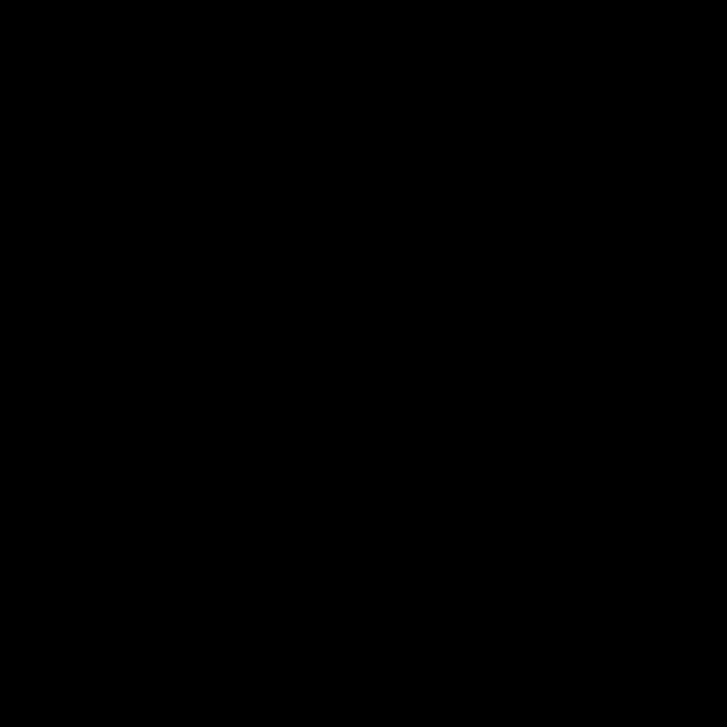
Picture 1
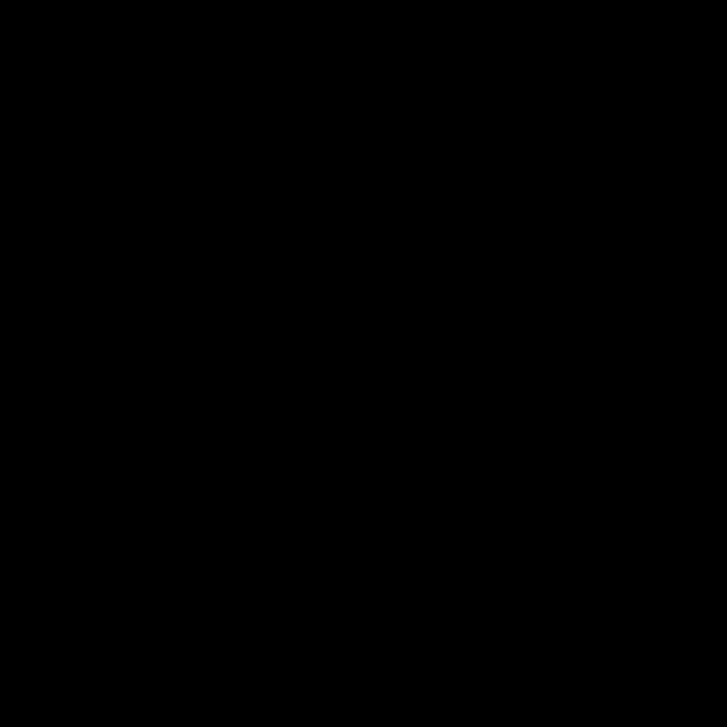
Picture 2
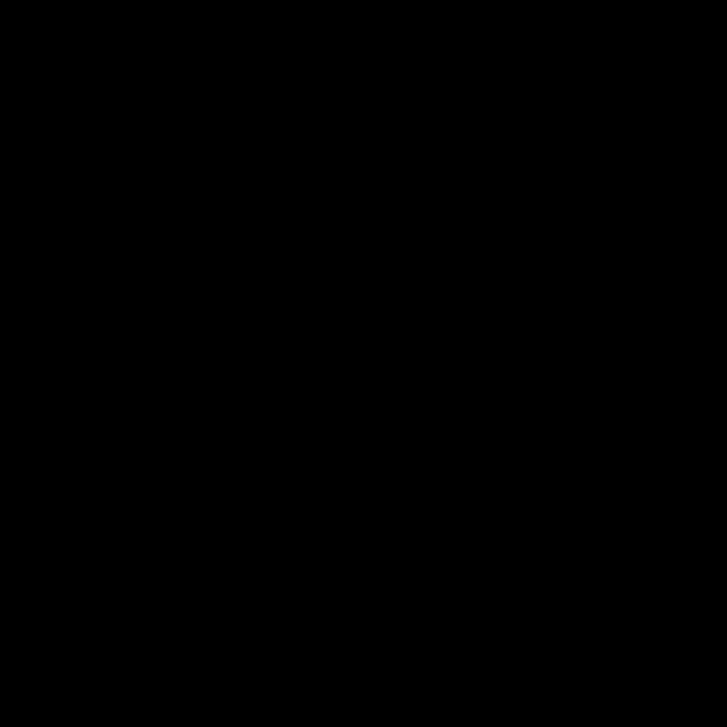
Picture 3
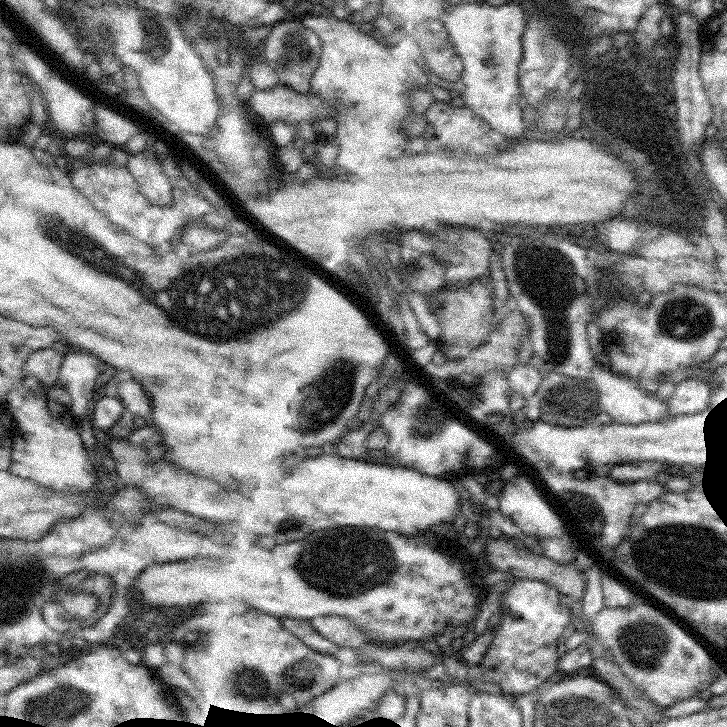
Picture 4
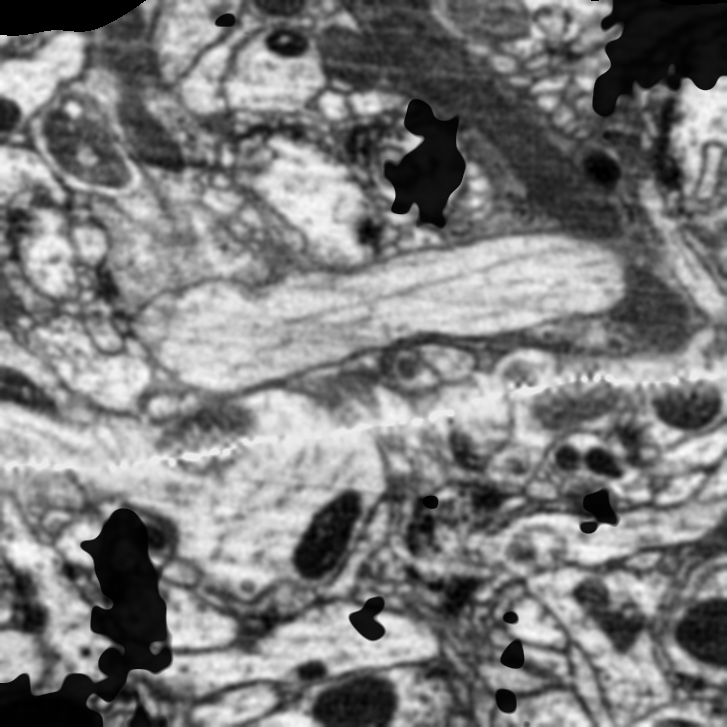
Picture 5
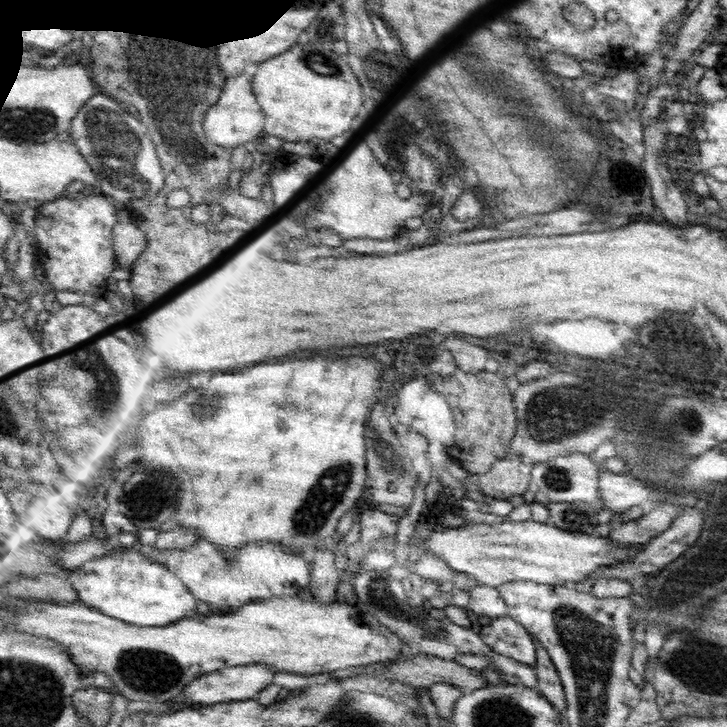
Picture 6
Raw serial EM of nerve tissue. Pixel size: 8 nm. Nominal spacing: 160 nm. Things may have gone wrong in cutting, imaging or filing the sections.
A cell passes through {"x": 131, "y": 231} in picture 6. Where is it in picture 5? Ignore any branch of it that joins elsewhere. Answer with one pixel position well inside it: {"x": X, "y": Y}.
{"x": 93, "y": 241}

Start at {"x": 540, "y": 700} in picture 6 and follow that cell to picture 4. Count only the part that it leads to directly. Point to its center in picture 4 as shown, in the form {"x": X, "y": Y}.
{"x": 525, "y": 657}

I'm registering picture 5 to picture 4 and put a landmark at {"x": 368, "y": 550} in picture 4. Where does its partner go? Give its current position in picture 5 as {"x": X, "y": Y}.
{"x": 383, "y": 689}

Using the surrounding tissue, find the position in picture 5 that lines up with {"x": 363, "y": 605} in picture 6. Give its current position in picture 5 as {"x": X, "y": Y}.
{"x": 389, "y": 610}

